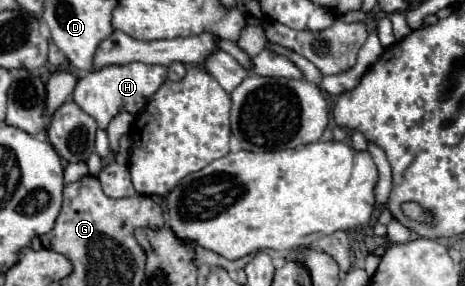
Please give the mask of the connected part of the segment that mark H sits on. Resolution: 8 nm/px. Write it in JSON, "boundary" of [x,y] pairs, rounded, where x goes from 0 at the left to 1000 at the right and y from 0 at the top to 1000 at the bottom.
{"boundary":[[[275,220],[275,227],[232,227],[211,248],[194,248],[185,269],[172,269],[155,353],[189,395],[215,451],[228,451],[249,395],[262,381],[280,395],[301,395],[314,367],[314,346],[335,325],[335,311],[361,276],[361,241],[353,227],[314,227],[314,220]]]}

